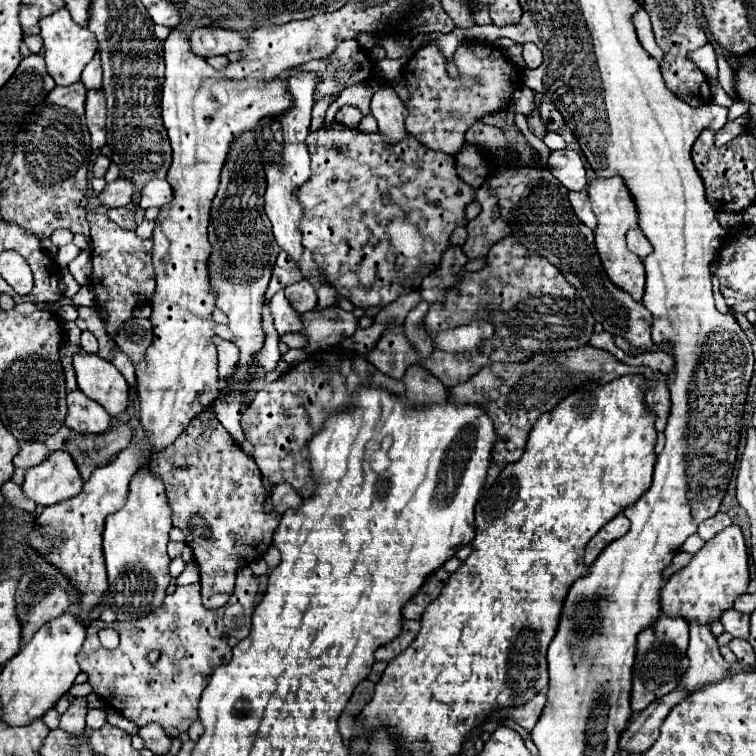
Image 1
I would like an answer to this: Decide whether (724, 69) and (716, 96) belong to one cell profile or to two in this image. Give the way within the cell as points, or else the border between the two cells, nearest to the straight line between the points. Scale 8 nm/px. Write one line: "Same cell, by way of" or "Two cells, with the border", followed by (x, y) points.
Two cells, with the border (716, 80), (719, 80), (721, 87), (725, 89), (727, 95), (729, 95), (729, 97), (732, 97), (735, 100)

